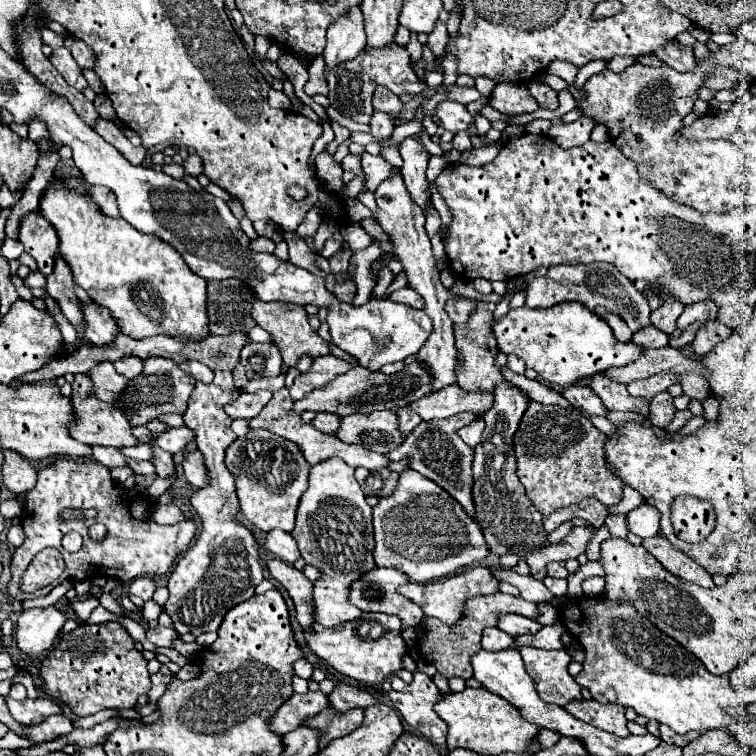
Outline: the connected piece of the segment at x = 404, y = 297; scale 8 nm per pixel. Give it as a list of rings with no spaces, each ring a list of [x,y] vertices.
[[[403,287],[403,289],[395,291],[395,293],[391,293],[391,297],[389,297],[389,299],[391,299],[391,301],[395,301],[395,303],[409,305],[409,307],[413,307],[413,309],[423,309],[423,307],[425,307],[425,305],[423,305],[421,295],[417,295],[417,291],[413,291],[411,287]]]

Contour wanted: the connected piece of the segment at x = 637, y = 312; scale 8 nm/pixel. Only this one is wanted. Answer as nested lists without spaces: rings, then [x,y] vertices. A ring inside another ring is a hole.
[[[591,263],[591,265],[557,265],[549,267],[547,275],[535,277],[527,283],[525,289],[525,305],[529,309],[547,309],[563,301],[579,301],[587,305],[591,311],[595,311],[597,305],[603,305],[605,309],[617,313],[625,319],[625,323],[631,327],[631,331],[639,331],[641,327],[651,325],[649,323],[649,303],[647,299],[635,289],[635,285],[621,275],[615,267],[609,263]]]

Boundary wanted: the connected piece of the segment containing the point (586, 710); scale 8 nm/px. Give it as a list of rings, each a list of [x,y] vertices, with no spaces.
[[[593,699],[589,701],[575,701],[575,703],[569,703],[565,707],[573,717],[593,725],[593,727],[599,727],[603,731],[609,731],[617,737],[627,737],[629,731],[627,731],[627,719],[625,719],[625,709],[621,705],[613,705],[613,703],[607,703],[607,705],[601,705]]]

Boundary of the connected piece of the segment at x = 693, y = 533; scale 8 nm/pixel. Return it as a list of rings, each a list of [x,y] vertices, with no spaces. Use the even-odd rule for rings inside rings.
[[[677,497],[671,507],[671,523],[675,535],[687,543],[699,543],[715,527],[715,511],[709,501],[697,497]]]

